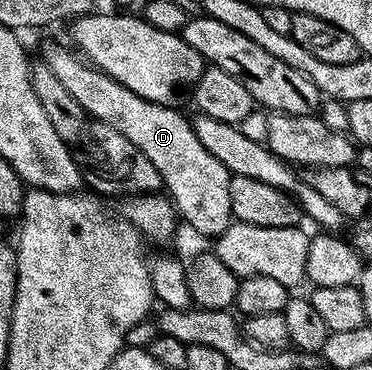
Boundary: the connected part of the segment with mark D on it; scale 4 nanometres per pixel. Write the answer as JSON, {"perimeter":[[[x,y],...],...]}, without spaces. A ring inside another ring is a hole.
{"perimeter":[[[46,44],[40,52],[40,59],[48,66],[48,70],[52,70],[52,74],[56,74],[58,81],[68,89],[68,94],[72,94],[72,98],[76,98],[76,102],[80,102],[87,117],[103,120],[108,126],[120,130],[120,134],[124,134],[124,138],[128,138],[128,142],[135,144],[140,150],[140,154],[144,154],[144,158],[148,158],[148,162],[152,162],[152,166],[156,166],[156,174],[160,174],[165,195],[173,204],[181,223],[183,220],[192,231],[199,232],[202,236],[210,236],[209,238],[217,238],[220,234],[224,234],[224,230],[228,230],[228,226],[234,220],[232,198],[228,195],[232,174],[226,169],[224,162],[220,162],[220,158],[216,158],[214,155],[208,154],[208,150],[204,150],[204,146],[196,138],[191,121],[185,120],[177,112],[177,107],[169,104],[157,104],[140,98],[140,94],[132,94],[132,90],[128,90],[128,86],[120,86],[120,82],[116,82],[111,76],[95,68],[93,64],[80,58],[79,53],[73,47],[65,48],[62,44]]]}

